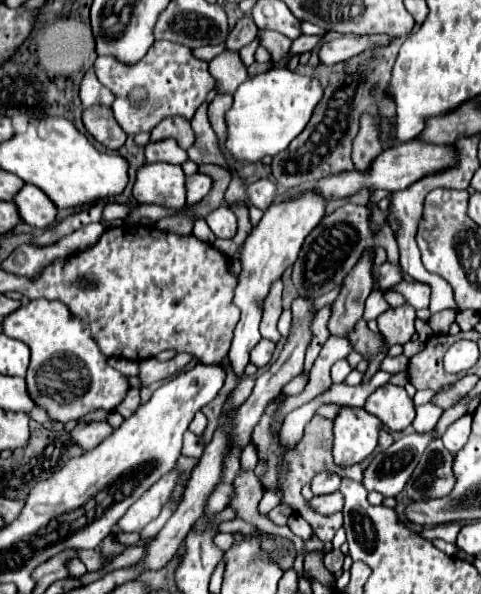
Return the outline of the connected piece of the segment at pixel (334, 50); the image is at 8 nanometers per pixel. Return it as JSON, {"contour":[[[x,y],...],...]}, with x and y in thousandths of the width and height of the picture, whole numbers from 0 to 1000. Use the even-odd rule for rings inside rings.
{"contour":[[[711,61],[703,67],[686,67],[669,74],[661,98],[669,108],[690,111],[732,94],[744,94],[765,81],[786,81],[790,74],[807,74],[807,71],[811,71],[807,61]]]}

